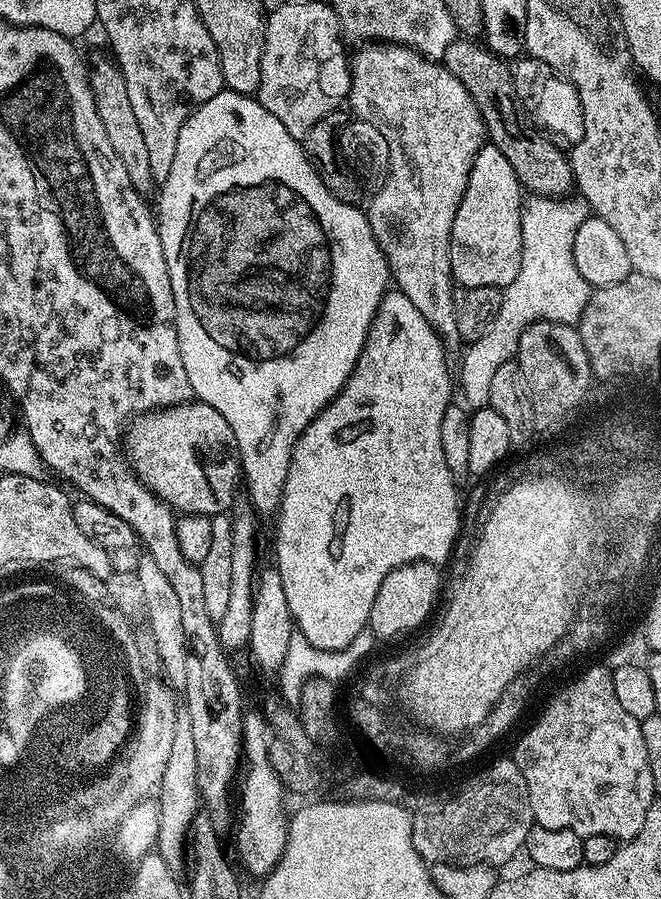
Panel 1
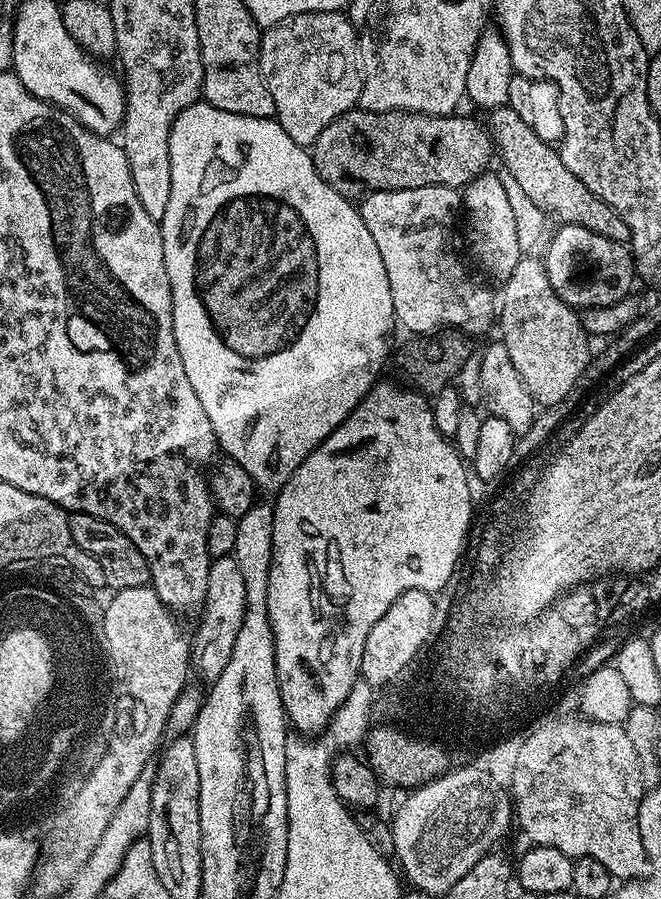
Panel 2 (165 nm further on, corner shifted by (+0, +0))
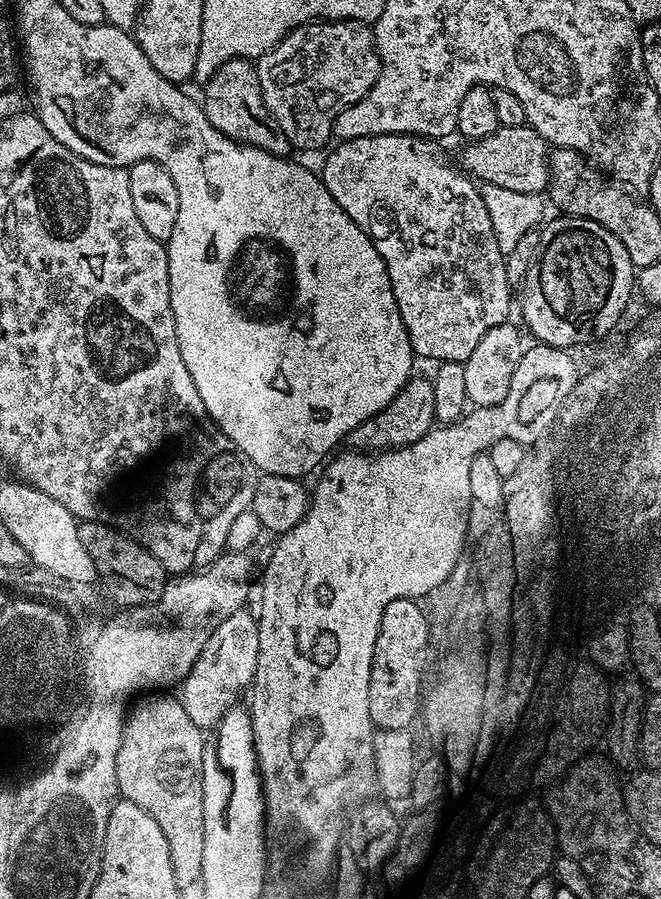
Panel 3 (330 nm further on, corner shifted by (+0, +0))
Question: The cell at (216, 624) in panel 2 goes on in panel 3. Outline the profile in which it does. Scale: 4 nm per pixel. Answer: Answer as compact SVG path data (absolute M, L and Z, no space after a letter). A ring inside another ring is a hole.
M247 607L239 608L237 612L230 614L230 618L226 618L226 622L216 627L214 634L206 638L206 646L202 646L202 654L198 654L190 674L178 685L178 699L182 702L182 710L186 710L194 726L202 730L215 729L217 722L239 701L236 699L243 692L245 695L255 681L258 670L258 626L260 621L255 611L248 611Z

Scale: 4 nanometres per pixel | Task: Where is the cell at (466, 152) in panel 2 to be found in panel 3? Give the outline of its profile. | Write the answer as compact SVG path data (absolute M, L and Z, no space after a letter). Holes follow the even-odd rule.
M530 126L501 127L494 134L465 143L463 146L464 157L458 160L459 167L481 185L493 183L503 189L534 195L543 193L550 183L550 145Z

